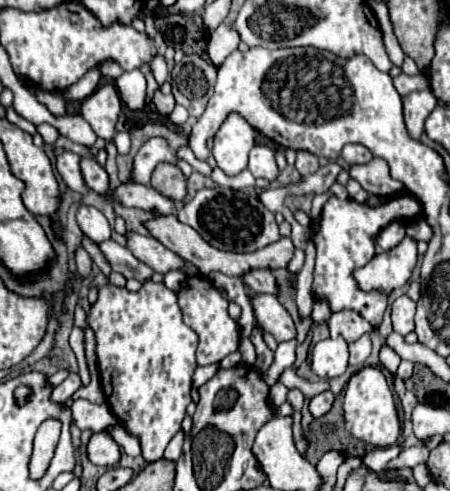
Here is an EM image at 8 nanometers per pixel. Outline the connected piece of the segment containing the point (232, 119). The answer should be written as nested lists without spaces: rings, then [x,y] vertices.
[[[231,113],[215,133],[213,157],[227,175],[237,175],[247,167],[247,155],[255,145],[255,129],[239,115]]]

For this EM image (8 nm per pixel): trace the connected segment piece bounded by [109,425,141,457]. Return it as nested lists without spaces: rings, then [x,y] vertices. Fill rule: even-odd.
[[[113,425],[113,427],[109,427],[109,433],[111,433],[111,437],[123,447],[123,451],[125,451],[127,455],[133,455],[133,457],[141,455],[141,443],[139,443],[135,437],[131,437],[125,429],[119,429],[117,425]]]

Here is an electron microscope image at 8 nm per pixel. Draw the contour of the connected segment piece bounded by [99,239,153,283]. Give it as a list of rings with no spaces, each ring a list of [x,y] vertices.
[[[107,239],[107,241],[99,243],[99,249],[105,255],[105,259],[111,265],[111,269],[117,271],[117,273],[121,273],[123,277],[127,277],[127,279],[135,277],[141,283],[145,283],[147,279],[151,279],[153,269],[149,265],[141,263],[139,259],[135,259],[133,253],[127,247],[121,247],[113,239]]]

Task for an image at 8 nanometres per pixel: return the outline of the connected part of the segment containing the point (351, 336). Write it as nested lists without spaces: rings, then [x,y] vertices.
[[[343,309],[343,311],[333,313],[329,317],[327,325],[329,325],[329,333],[333,339],[343,337],[347,343],[357,341],[361,335],[371,331],[371,323],[351,309]]]

